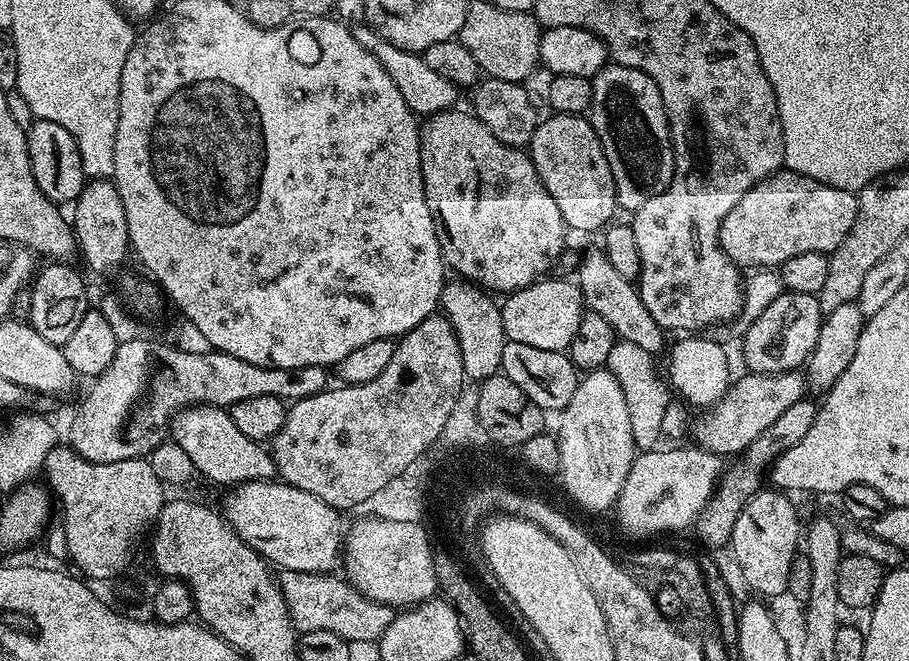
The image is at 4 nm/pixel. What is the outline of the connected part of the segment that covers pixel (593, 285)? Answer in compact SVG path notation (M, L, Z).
M601 247L590 248L584 256L581 255L577 265L576 283L583 294L585 307L606 319L620 340L637 344L651 356L658 355L660 350L663 351L662 340L666 338L664 330L650 317L635 283L615 271Z

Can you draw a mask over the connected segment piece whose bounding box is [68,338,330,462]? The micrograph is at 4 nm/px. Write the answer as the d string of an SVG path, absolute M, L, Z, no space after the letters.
M122 340L116 345L114 362L106 366L101 376L91 381L92 389L80 404L68 436L70 446L80 457L90 462L122 462L151 457L151 452L170 436L172 417L193 404L209 404L215 408L231 409L234 402L245 398L278 398L295 402L316 395L329 387L329 369L322 366L298 366L297 368L267 368L242 362L230 354L209 350L202 354L190 354L176 347L175 343L163 344L160 340Z

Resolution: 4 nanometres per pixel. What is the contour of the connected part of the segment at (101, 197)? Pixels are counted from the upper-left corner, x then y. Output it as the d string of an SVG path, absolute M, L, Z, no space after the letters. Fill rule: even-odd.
M89 179L80 192L80 197L74 202L76 213L70 216L74 229L79 255L84 255L84 264L92 272L112 272L127 256L130 256L128 243L128 227L126 226L126 210L122 210L122 198L118 198L118 190L111 179Z

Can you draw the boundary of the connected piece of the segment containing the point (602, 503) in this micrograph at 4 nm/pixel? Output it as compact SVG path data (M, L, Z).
M607 367L597 368L587 374L579 377L576 389L574 390L574 398L570 398L570 402L559 413L558 419L560 419L560 432L555 433L556 445L558 446L558 454L560 455L560 470L558 473L558 480L564 483L564 488L585 508L588 512L604 512L615 505L618 494L622 490L622 482L626 482L626 474L630 474L630 466L632 461L636 459L638 455L638 449L631 434L630 424L630 411L626 406L625 395L622 392L621 386L618 384L618 378L614 373L610 372Z

